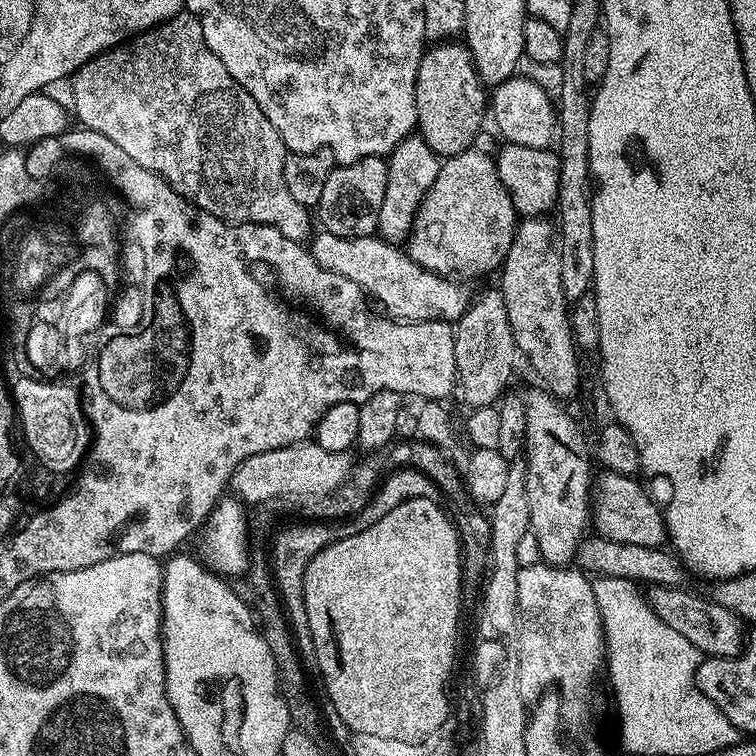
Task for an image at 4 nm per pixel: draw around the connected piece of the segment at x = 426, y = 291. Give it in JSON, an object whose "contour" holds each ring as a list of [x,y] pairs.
{"contour":[[[317,231],[310,240],[312,256],[326,270],[350,278],[373,301],[381,304],[389,317],[401,322],[414,320],[446,320],[455,322],[468,309],[470,296],[460,284],[447,275],[426,270],[415,264],[403,247],[381,240],[379,235],[339,236],[333,232]]]}

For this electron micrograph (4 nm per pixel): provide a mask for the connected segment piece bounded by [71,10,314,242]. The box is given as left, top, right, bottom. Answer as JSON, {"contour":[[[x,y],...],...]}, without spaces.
{"contour":[[[187,10],[179,12],[165,24],[159,24],[157,28],[152,28],[148,32],[141,32],[139,36],[134,36],[123,44],[117,44],[116,47],[109,48],[107,52],[98,53],[93,60],[88,60],[76,71],[76,75],[71,77],[71,82],[74,90],[75,119],[77,116],[83,127],[94,130],[98,134],[106,134],[106,138],[110,138],[110,142],[114,142],[114,146],[122,149],[122,154],[134,158],[134,162],[138,162],[138,166],[158,174],[175,192],[191,200],[197,208],[214,214],[219,220],[226,220],[229,224],[265,224],[271,228],[277,228],[291,240],[304,242],[313,235],[313,213],[304,208],[302,202],[296,201],[291,196],[290,190],[286,190],[286,178],[282,174],[286,149],[278,130],[274,130],[274,126],[270,126],[270,118],[266,118],[266,114],[262,114],[258,102],[254,102],[254,98],[250,98],[248,91],[234,78],[230,78],[230,70],[226,70],[226,66],[222,66],[222,58],[218,58],[218,54],[214,54],[208,49],[206,38],[202,34],[200,19],[193,16],[191,12]]]}

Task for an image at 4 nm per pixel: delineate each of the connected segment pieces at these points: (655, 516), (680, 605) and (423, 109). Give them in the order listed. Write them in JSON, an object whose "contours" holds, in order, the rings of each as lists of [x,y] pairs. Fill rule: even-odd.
{"contours":[[[[597,471],[590,489],[590,524],[595,535],[607,540],[660,548],[666,540],[664,513],[659,507],[656,509],[655,502],[648,497],[647,490],[638,481],[622,474]]],[[[659,585],[656,592],[658,592],[658,602],[653,603],[653,608],[658,618],[662,619],[666,626],[682,634],[703,655],[732,657],[740,655],[743,651],[746,643],[746,626],[737,613],[712,598],[706,600],[696,596],[686,591],[686,588]]],[[[440,42],[429,47],[418,66],[416,79],[416,123],[418,135],[424,139],[426,146],[434,150],[441,158],[457,156],[469,151],[475,145],[476,135],[482,130],[480,124],[486,120],[486,88],[480,83],[480,76],[472,64],[472,53],[463,43]]]]}

